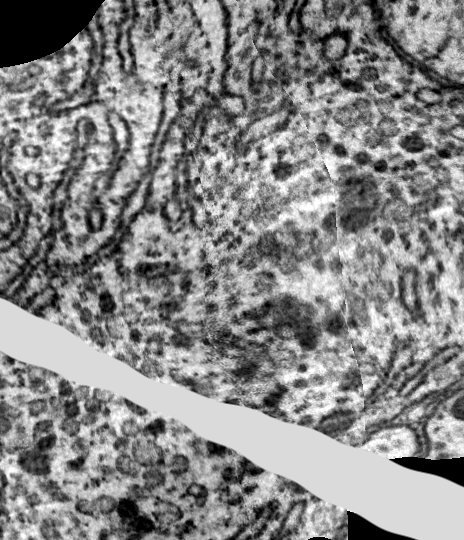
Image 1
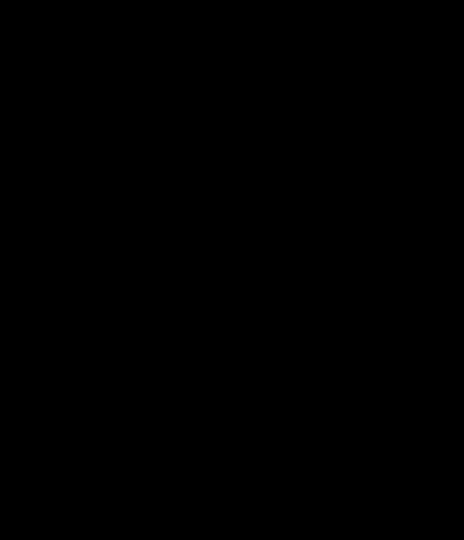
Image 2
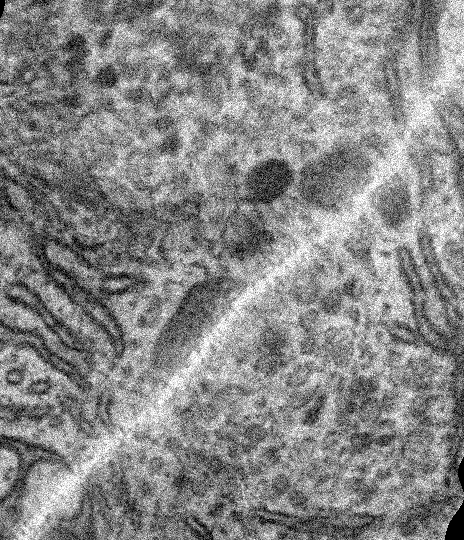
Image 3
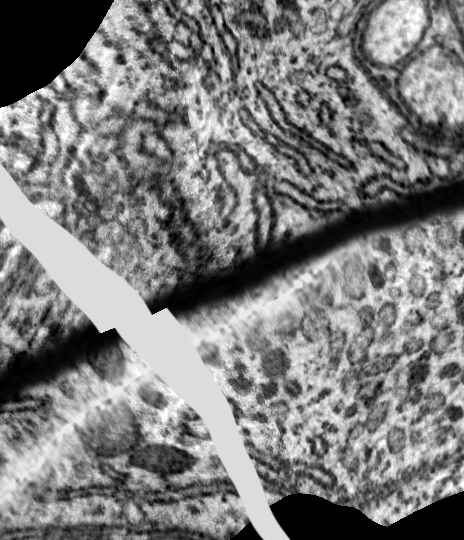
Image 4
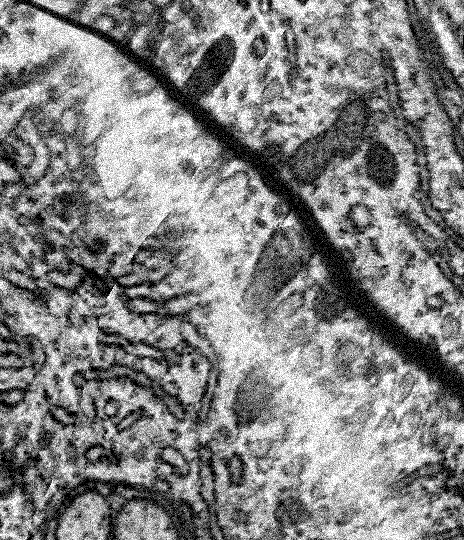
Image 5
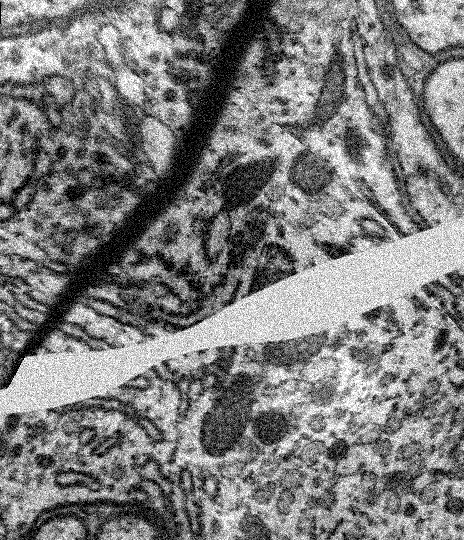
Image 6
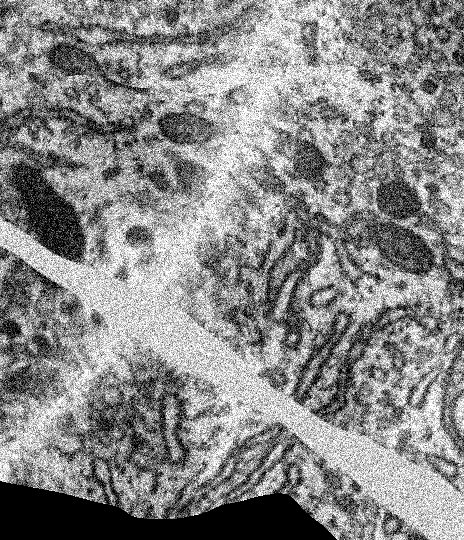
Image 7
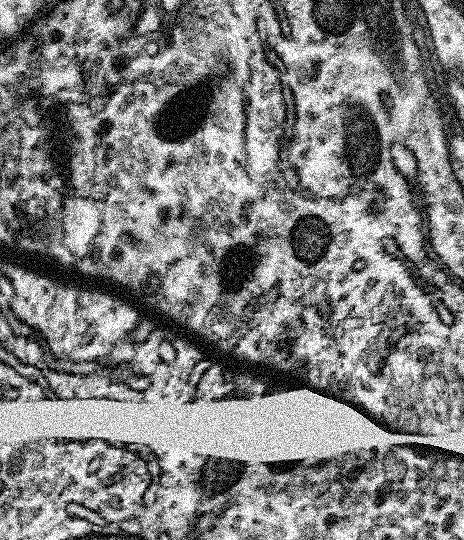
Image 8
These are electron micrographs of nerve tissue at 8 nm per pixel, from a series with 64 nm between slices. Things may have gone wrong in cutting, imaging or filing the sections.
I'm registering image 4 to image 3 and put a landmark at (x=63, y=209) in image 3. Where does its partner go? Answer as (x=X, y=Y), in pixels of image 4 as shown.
(x=189, y=187)

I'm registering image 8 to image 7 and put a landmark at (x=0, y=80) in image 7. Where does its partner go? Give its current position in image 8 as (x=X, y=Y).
(x=305, y=32)

